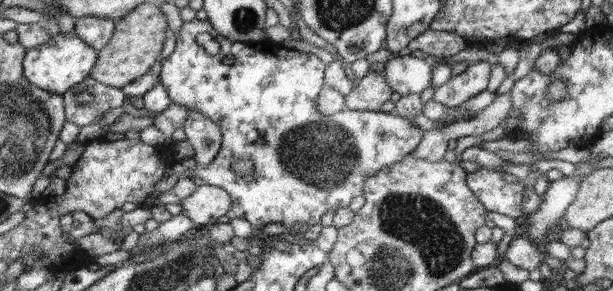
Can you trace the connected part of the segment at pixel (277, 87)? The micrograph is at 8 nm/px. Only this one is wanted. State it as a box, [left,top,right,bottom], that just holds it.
[143,19,425,230]

